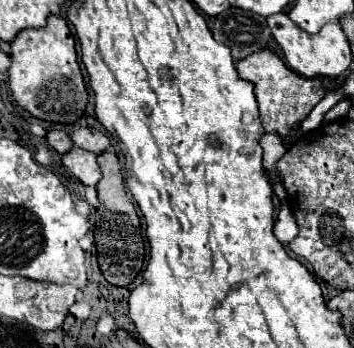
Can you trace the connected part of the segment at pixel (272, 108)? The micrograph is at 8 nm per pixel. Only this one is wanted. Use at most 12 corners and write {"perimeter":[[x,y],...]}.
{"perimeter":[[269,49],[237,63],[261,123],[285,139],[325,95]]}

